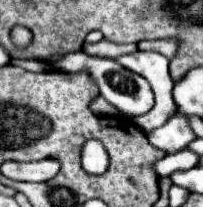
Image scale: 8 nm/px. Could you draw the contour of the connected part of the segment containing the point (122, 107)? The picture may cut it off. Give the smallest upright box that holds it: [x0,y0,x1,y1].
[49,51,153,117]

